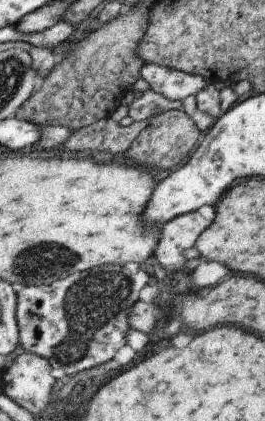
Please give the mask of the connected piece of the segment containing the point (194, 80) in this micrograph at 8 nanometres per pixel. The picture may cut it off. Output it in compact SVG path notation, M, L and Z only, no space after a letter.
M144 64L141 68L141 79L148 83L150 90L162 95L167 100L182 101L186 97L192 98L206 81L197 74L182 73L181 70L163 69L155 64Z

